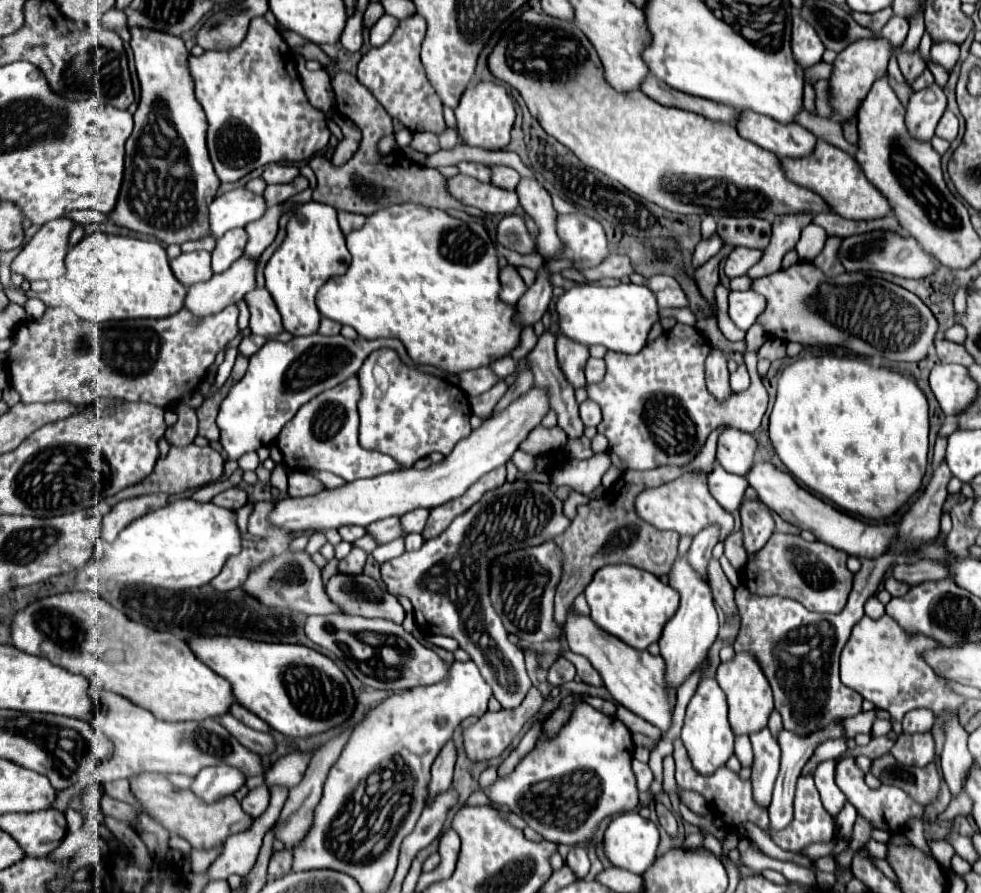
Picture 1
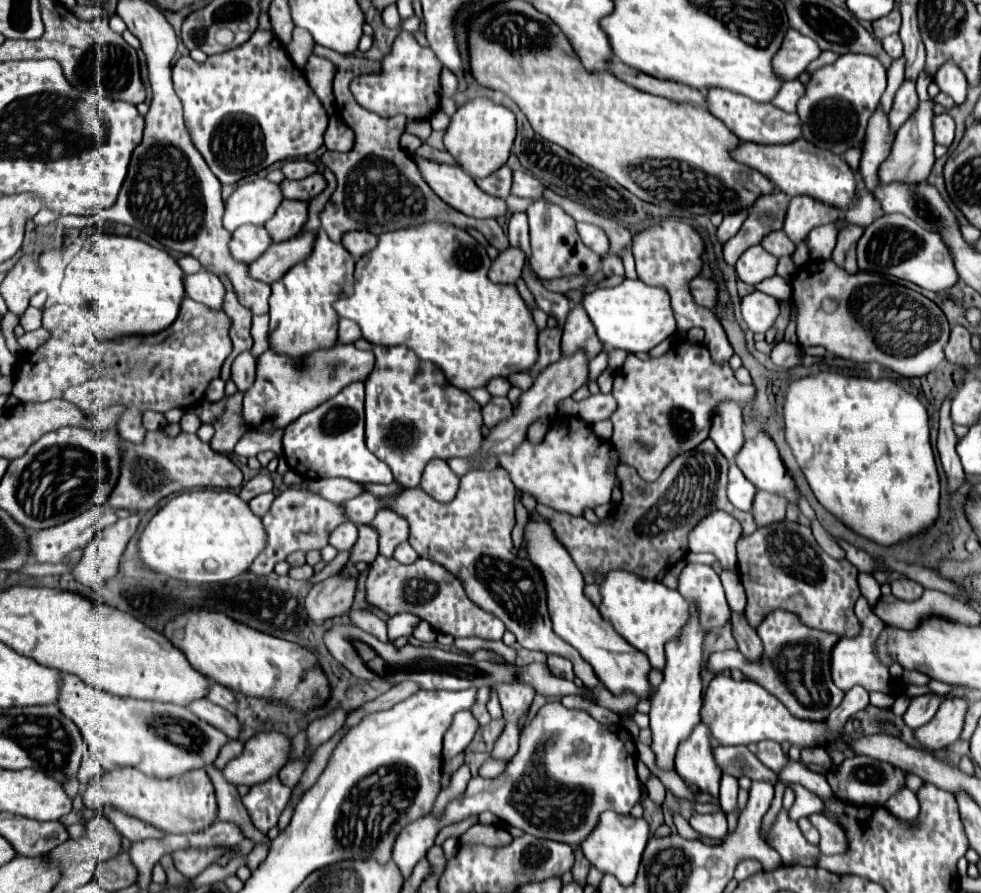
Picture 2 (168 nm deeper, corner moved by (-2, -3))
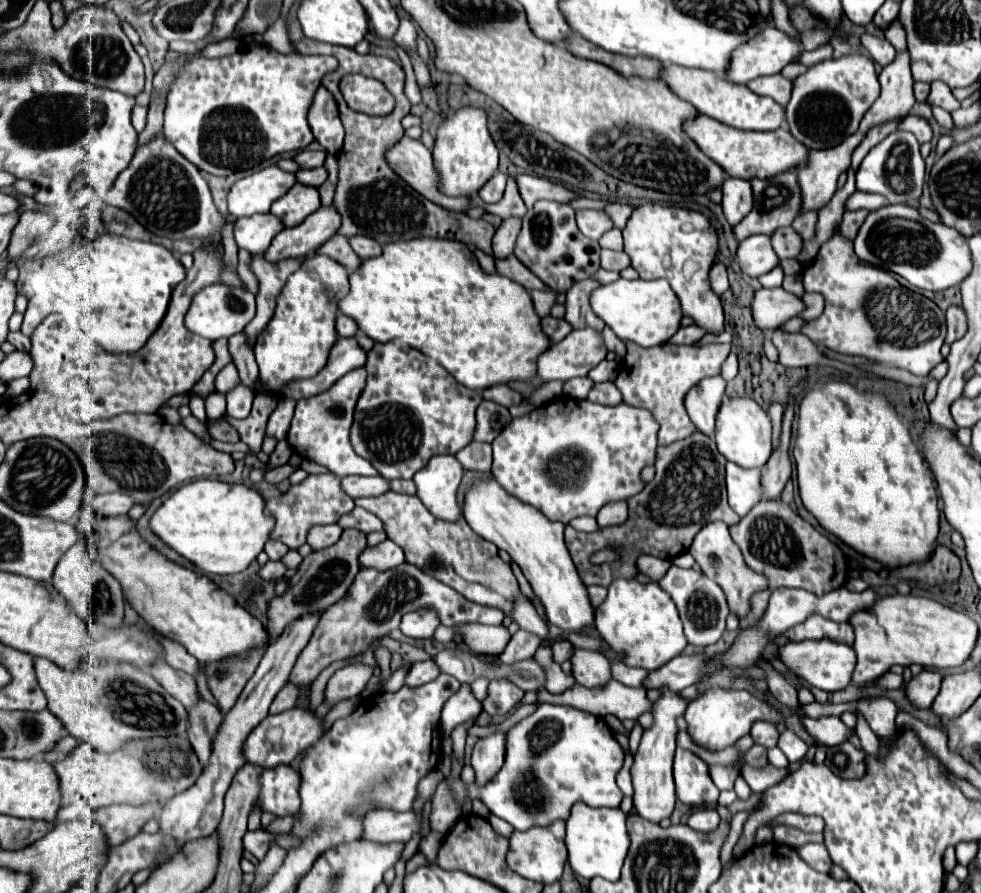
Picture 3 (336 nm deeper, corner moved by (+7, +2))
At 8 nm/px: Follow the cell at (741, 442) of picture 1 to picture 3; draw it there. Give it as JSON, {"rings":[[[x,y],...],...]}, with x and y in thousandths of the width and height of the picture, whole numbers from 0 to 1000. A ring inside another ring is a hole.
{"rings":[[[735,421],[715,426],[698,443],[698,457],[704,473],[710,477],[713,484],[725,490],[729,479],[729,466],[737,443],[739,443],[739,426]]]}

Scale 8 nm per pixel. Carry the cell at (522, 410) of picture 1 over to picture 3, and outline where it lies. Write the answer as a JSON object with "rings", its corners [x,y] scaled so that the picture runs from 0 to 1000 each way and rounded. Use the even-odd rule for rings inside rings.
{"rings":[[[607,367],[584,370],[580,376],[549,399],[547,419],[556,428],[598,421],[598,417],[617,403],[617,399],[619,387],[613,372]]]}

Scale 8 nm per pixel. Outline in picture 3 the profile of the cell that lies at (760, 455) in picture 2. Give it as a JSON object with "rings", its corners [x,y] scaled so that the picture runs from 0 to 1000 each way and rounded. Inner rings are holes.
{"rings":[[[737,446],[731,461],[729,495],[741,515],[757,524],[776,524],[786,508],[786,468],[768,446]]]}

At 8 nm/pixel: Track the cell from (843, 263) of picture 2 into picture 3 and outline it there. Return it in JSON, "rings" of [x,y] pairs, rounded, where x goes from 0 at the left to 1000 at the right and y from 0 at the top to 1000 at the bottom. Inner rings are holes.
{"rings":[[[872,235],[872,237],[861,237],[859,246],[857,246],[857,262],[865,269],[870,269],[878,255],[878,251],[882,249],[886,235]]]}

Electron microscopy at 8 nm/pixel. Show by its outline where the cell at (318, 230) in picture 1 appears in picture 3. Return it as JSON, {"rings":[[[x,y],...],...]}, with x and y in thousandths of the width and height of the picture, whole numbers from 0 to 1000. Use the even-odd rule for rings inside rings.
{"rings":[[[333,287],[313,289],[307,300],[295,309],[282,334],[280,354],[262,380],[259,398],[264,408],[264,423],[272,439],[286,439],[299,426],[311,426],[325,419],[335,403],[344,370],[341,356],[346,336],[356,327],[354,302]]]}

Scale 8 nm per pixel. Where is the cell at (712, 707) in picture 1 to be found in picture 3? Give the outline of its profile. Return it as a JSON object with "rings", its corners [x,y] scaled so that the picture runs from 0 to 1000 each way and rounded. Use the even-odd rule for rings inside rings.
{"rings":[[[702,840],[688,842],[688,880],[690,894],[702,903],[729,903],[733,894],[733,882],[723,869],[721,856]]]}

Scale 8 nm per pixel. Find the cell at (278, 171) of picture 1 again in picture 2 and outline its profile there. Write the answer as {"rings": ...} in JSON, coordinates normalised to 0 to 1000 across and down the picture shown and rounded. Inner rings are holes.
{"rings":[[[294,180],[287,185],[292,200],[310,200],[322,191],[322,185],[316,180]]]}

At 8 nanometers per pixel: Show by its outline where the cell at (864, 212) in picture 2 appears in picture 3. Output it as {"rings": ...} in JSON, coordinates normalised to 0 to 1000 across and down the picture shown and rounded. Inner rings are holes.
{"rings":[[[908,148],[896,159],[878,181],[874,190],[874,213],[898,217],[906,228],[933,228],[941,217],[943,206],[943,181],[937,172],[937,159],[929,148]]]}

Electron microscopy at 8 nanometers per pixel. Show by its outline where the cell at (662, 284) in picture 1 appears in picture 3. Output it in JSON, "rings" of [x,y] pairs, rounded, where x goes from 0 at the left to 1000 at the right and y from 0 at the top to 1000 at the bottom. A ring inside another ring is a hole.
{"rings":[[[731,293],[731,296],[725,300],[723,311],[725,311],[725,320],[727,320],[727,325],[729,325],[733,331],[743,323],[743,314],[741,314],[741,298],[739,298],[739,296]]]}

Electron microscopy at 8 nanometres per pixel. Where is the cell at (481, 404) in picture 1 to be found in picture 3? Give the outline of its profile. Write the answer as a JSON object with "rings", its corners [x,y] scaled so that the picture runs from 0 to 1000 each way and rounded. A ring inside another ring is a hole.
{"rings":[[[492,448],[486,457],[486,477],[484,477],[482,493],[503,495],[519,473],[521,473],[521,464],[515,455]]]}

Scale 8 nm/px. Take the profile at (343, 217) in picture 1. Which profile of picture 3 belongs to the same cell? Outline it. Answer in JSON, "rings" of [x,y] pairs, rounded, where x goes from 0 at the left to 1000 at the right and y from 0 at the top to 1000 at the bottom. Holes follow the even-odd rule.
{"rings":[[[360,264],[360,267],[356,267],[356,271],[358,271],[358,278],[364,282],[364,287],[370,289],[370,291],[386,287],[390,282],[388,273],[378,269],[378,267],[374,267],[374,264]]]}

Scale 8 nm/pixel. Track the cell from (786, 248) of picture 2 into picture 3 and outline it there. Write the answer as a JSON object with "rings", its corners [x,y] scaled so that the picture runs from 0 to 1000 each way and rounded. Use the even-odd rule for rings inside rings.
{"rings":[[[806,253],[794,255],[794,260],[790,260],[786,264],[786,269],[788,269],[788,278],[796,291],[798,289],[812,289],[819,280],[819,267]]]}

